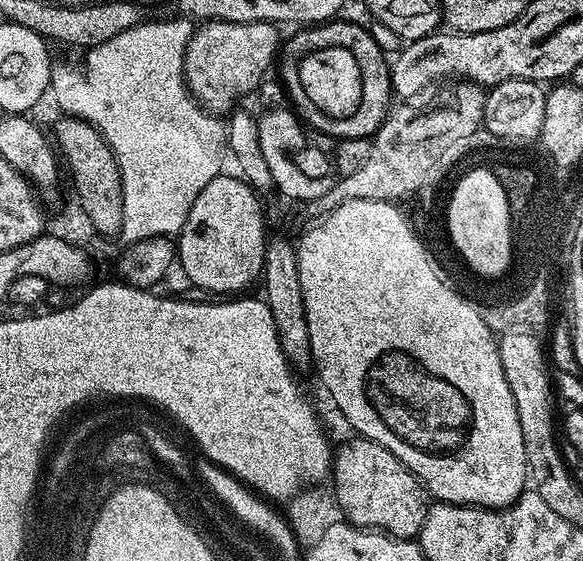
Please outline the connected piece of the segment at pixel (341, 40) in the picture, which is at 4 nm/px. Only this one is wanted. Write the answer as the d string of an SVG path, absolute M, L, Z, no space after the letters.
M331 18L321 22L311 23L309 26L302 26L298 33L290 41L283 43L280 48L280 64L282 60L282 72L280 79L289 95L296 98L302 96L304 85L300 82L300 62L310 52L324 50L328 46L340 46L356 58L356 66L360 66L360 78L362 79L362 97L360 106L351 116L329 116L323 112L315 111L314 124L322 132L334 136L335 141L347 140L348 138L370 138L378 131L380 125L386 121L391 111L392 89L390 86L390 65L387 53L376 42L370 33L369 27L361 28L350 20L343 18Z

